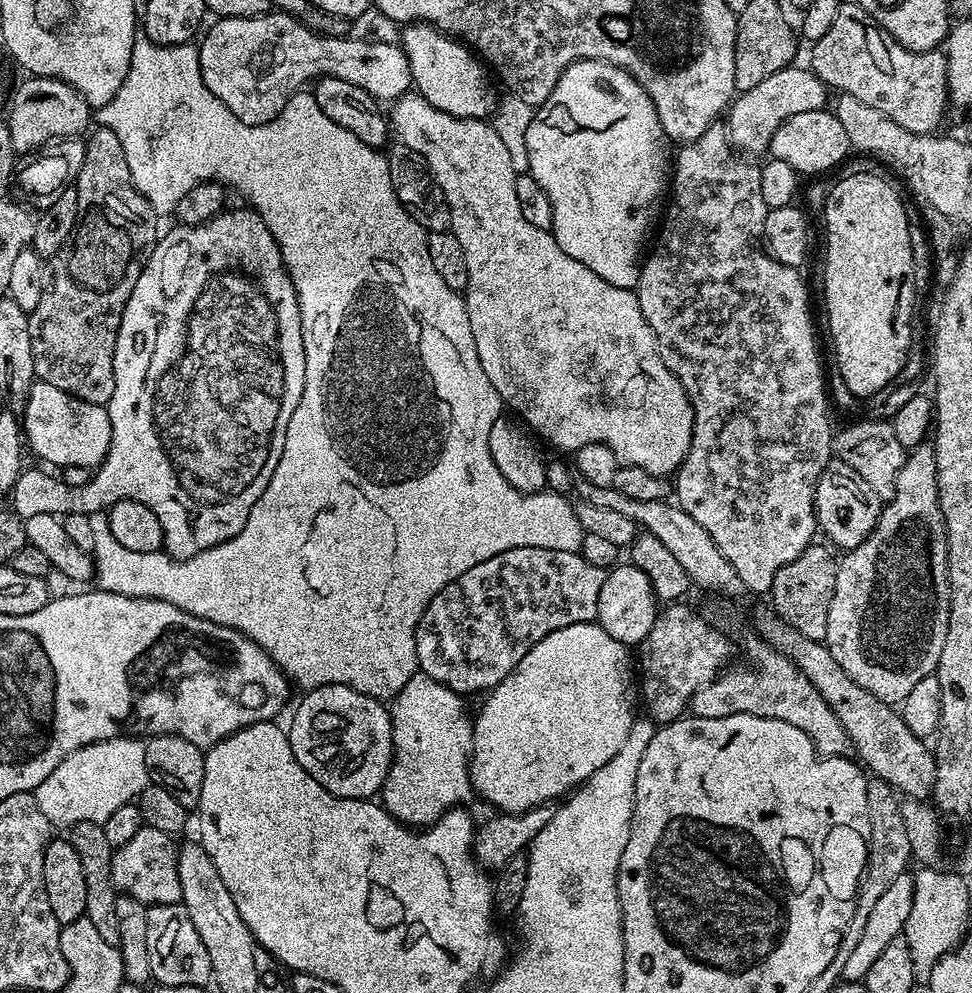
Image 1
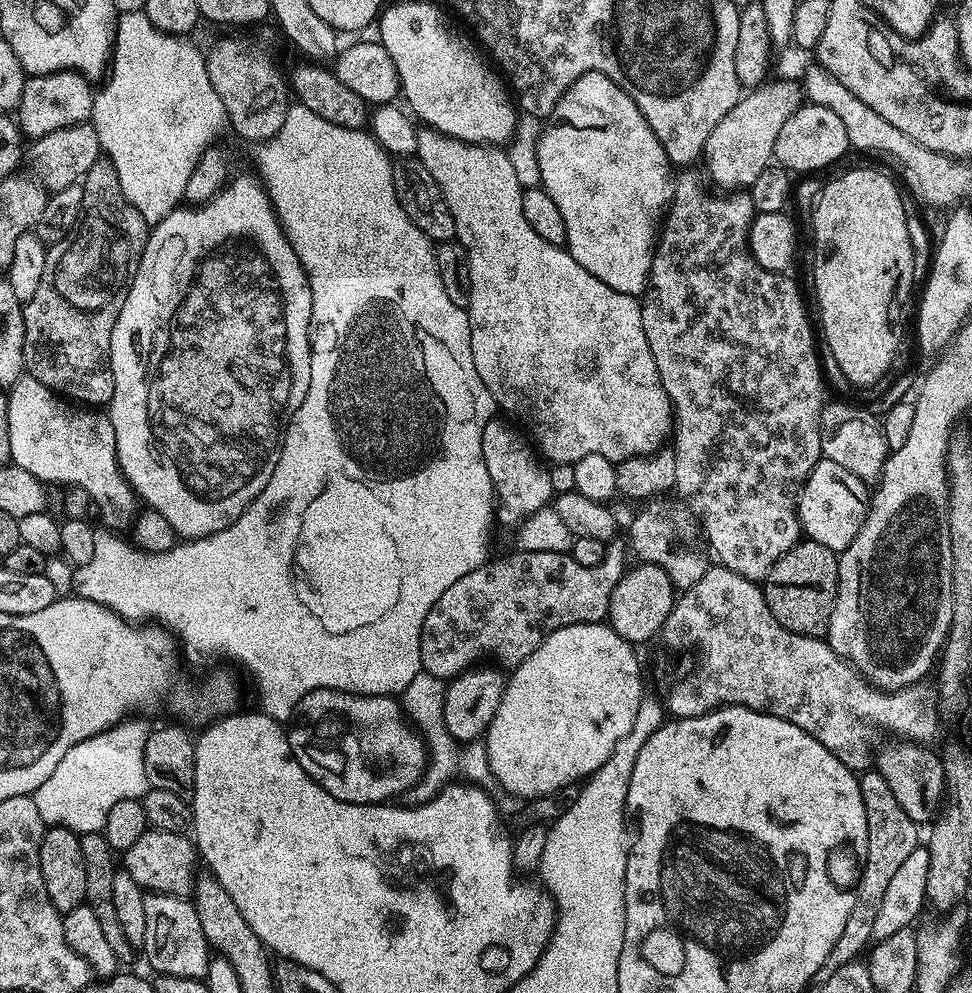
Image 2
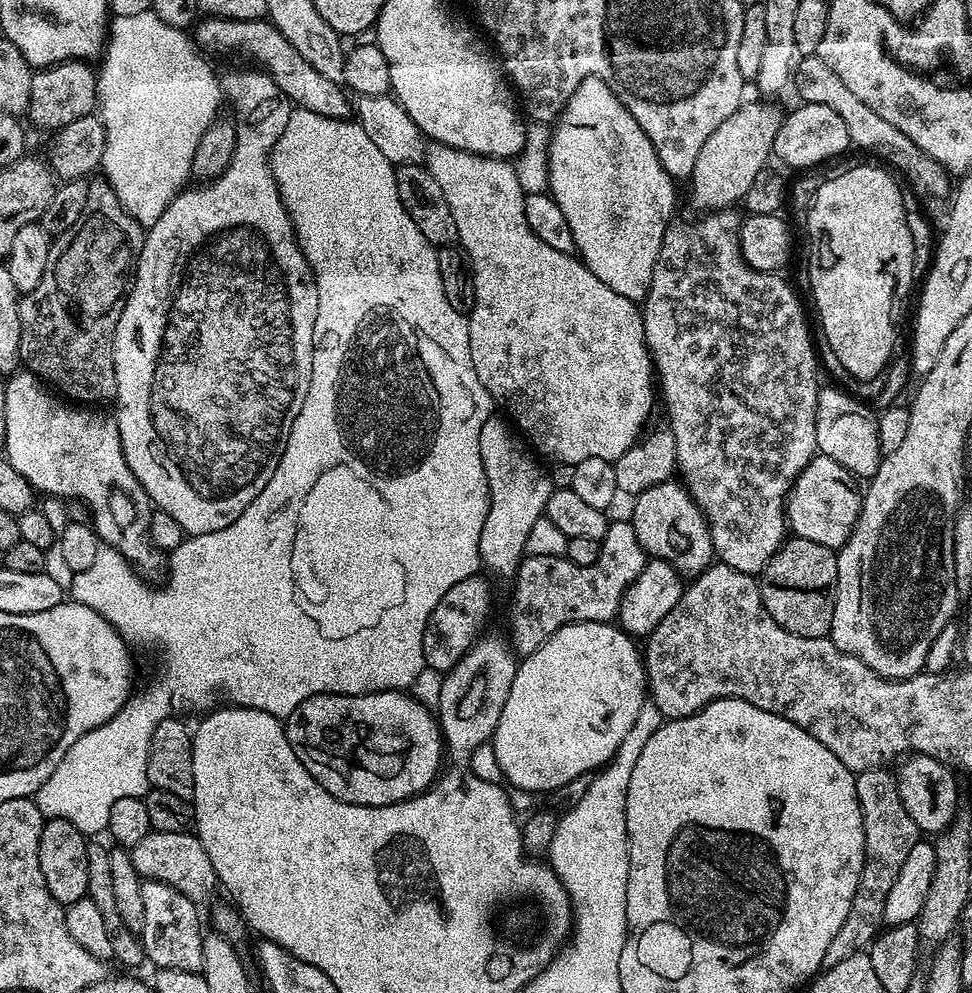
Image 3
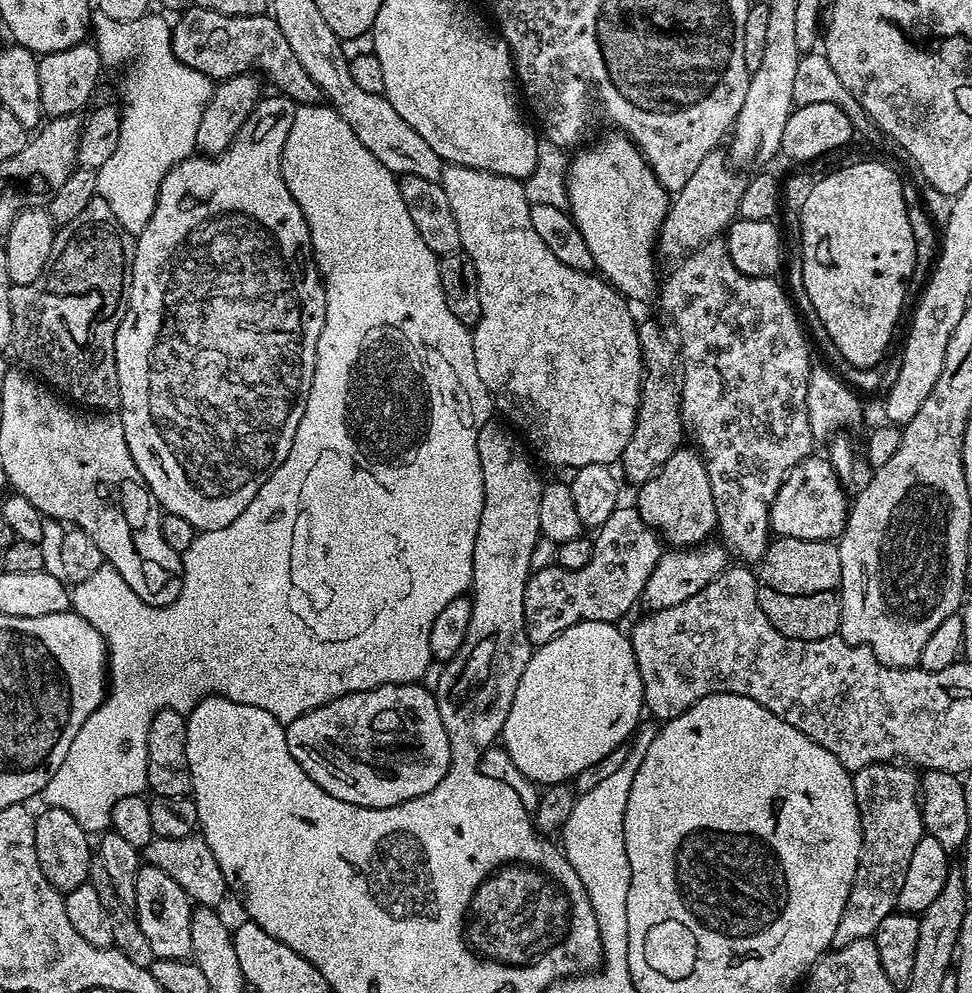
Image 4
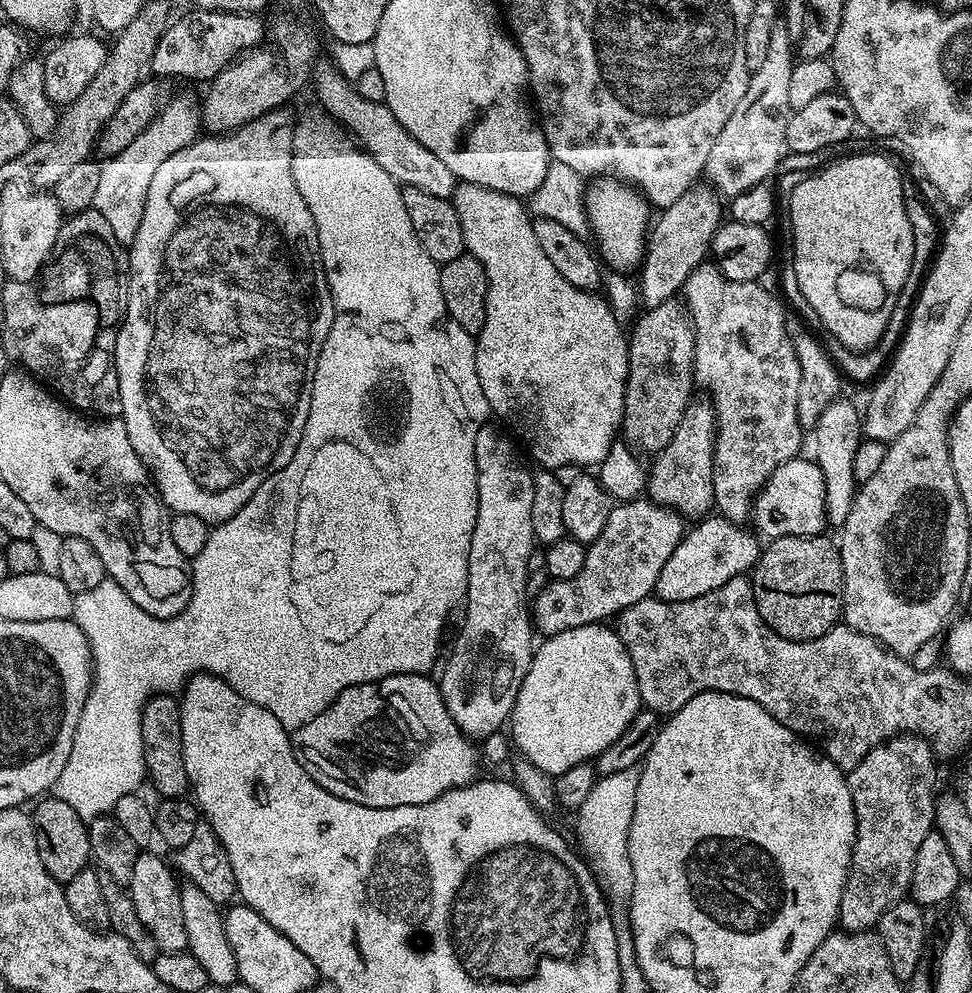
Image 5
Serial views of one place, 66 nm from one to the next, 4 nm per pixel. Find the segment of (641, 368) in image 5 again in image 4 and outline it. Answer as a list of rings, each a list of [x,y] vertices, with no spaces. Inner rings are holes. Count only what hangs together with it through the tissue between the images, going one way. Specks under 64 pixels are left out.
[[[656,324],[639,325],[640,353],[644,359],[644,379],[640,381],[640,405],[630,434],[626,450],[622,450],[618,464],[624,467],[623,479],[629,480],[632,486],[650,482],[666,458],[674,454],[685,443],[684,423],[680,418],[680,385],[678,383],[678,348],[668,341],[668,336]],[[685,439],[685,440],[684,440]]]

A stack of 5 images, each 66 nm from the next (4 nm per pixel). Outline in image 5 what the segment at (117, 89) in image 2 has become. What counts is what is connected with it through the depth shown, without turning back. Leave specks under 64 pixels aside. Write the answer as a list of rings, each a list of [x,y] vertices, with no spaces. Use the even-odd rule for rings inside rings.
[[[169,99],[160,113],[134,138],[134,142],[126,146],[126,150],[117,156],[107,157],[100,164],[102,178],[98,182],[98,191],[94,193],[92,207],[98,210],[98,214],[102,214],[102,218],[106,218],[106,222],[110,222],[110,230],[114,230],[114,236],[120,244],[127,245],[142,222],[146,194],[154,174],[158,174],[158,166],[162,166],[170,154],[178,154],[178,150],[197,139],[196,128],[199,124],[200,114],[194,110],[194,104],[192,108],[188,100]]]

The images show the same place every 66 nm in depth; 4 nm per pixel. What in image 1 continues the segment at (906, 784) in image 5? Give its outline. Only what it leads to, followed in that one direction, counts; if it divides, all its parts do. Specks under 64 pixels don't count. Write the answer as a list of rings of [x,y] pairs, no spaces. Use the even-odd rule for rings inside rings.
[[[869,779],[866,786],[866,804],[870,818],[868,867],[856,893],[854,914],[850,918],[848,929],[844,931],[844,937],[841,938],[838,950],[834,954],[834,962],[830,962],[832,972],[836,972],[841,977],[844,975],[846,958],[850,958],[854,946],[858,946],[858,938],[862,938],[862,930],[866,930],[866,918],[870,918],[870,910],[874,910],[874,905],[878,903],[878,898],[882,898],[882,893],[890,887],[890,882],[894,882],[894,878],[898,878],[898,874],[909,867],[908,860],[913,859],[912,843],[910,834],[906,830],[906,822],[902,818],[901,803],[901,797],[896,789],[888,785],[885,780]]]

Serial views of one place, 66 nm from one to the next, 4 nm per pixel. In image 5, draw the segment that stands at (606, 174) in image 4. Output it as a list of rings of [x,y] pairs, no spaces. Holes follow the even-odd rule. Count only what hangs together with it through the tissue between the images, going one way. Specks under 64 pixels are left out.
[[[596,178],[591,181],[584,189],[584,205],[586,206],[586,214],[588,215],[588,226],[591,235],[596,235],[596,244],[594,240],[594,248],[598,253],[599,259],[605,265],[608,264],[620,274],[631,273],[633,270],[639,269],[646,251],[646,237],[650,231],[650,216],[648,220],[648,212],[650,213],[650,205],[633,185],[625,182],[620,178]]]

